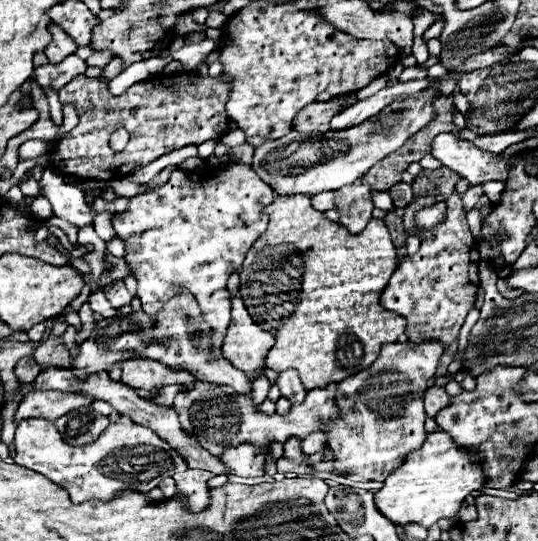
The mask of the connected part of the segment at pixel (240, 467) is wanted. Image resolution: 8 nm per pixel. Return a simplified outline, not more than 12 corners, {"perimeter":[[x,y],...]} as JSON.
{"perimeter":[[230,447],[220,457],[234,475],[264,475],[264,447]]}

